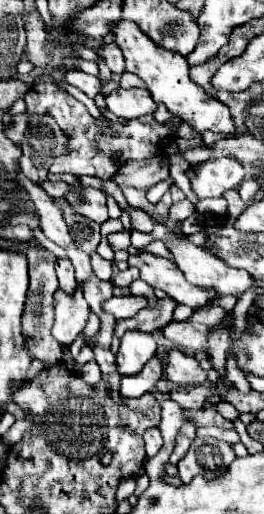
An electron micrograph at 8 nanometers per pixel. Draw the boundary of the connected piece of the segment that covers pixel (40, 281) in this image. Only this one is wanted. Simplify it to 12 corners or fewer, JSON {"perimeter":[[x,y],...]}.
{"perimeter":[[31,247],[25,335],[33,359],[61,361],[51,337],[55,255]]}

